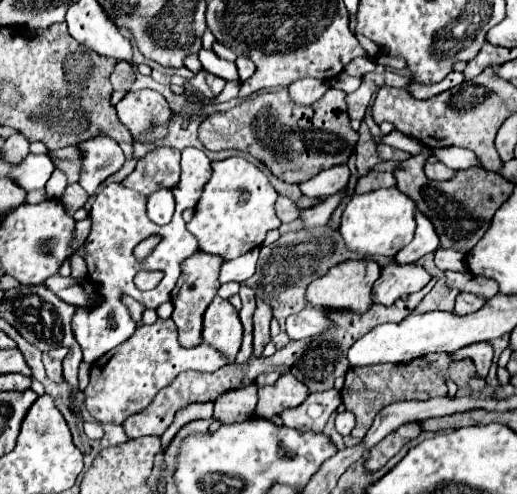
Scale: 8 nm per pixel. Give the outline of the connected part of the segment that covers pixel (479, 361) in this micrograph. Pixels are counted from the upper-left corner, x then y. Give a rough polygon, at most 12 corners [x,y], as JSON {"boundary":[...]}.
{"boundary":[[488,343],[468,345],[454,353],[456,359],[470,357],[480,377],[492,365],[492,347]]}

